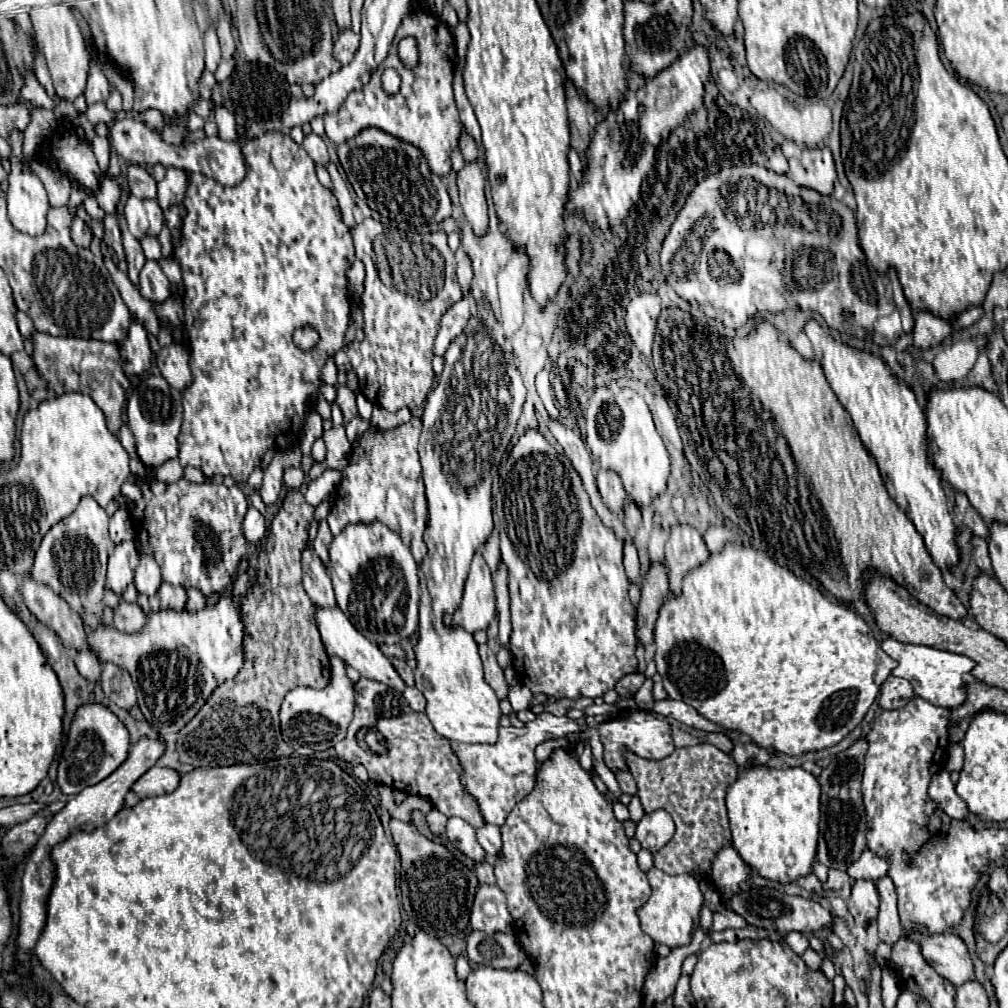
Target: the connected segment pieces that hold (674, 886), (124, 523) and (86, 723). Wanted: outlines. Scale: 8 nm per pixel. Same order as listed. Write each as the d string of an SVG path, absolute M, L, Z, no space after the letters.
M655 867L647 871L647 879L651 885L651 897L645 905L641 905L639 919L641 929L657 943L663 943L667 947L679 947L687 945L691 941L693 933L693 917L699 917L699 909L703 905L703 895L699 891L699 883L693 875L667 875Z
M119 509L111 517L111 521L109 521L109 535L111 535L113 543L121 543L121 541L135 538L135 530L127 509Z
M87 703L75 711L69 735L67 749L61 757L57 769L57 785L65 795L77 795L85 787L97 785L109 777L129 755L129 731L119 721L119 717L101 703Z

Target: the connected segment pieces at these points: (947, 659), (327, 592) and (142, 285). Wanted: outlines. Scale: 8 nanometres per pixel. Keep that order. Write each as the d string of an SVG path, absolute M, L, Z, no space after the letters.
M895 639L883 641L881 647L889 657L893 657L899 663L893 669L893 675L909 679L915 695L929 701L931 705L939 705L945 709L955 709L955 707L963 705L963 701L967 697L967 683L963 677L967 673L971 673L971 669L975 667L975 661L971 661L969 657L959 655L959 653L939 651L939 649L923 647L923 645L905 645L905 643L899 643Z
M307 541L305 549L301 551L301 565L303 565L303 587L311 601L317 607L333 607L335 605L333 585L327 575L327 567L317 557L311 541Z
M147 259L145 267L139 273L139 291L145 299L149 299L153 303L163 303L169 299L171 283L169 283L167 275L161 271L157 261Z

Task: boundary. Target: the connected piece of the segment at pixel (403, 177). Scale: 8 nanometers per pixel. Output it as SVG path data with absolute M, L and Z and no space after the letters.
M367 127L359 131L353 139L337 145L339 161L347 173L349 183L359 181L367 205L379 211L381 217L391 221L405 221L409 225L423 225L433 221L443 221L451 215L451 199L445 181L427 169L427 159L423 151L407 141L399 141L381 129Z

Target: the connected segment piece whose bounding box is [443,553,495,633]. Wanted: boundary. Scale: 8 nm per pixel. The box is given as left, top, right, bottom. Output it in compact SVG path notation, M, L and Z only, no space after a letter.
M475 553L469 569L469 577L465 581L465 591L459 609L455 613L447 613L443 623L447 627L463 627L469 633L487 629L495 617L495 587L491 579L491 571L485 559Z

